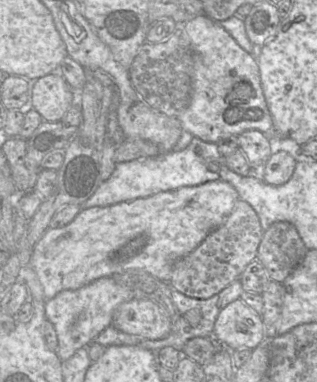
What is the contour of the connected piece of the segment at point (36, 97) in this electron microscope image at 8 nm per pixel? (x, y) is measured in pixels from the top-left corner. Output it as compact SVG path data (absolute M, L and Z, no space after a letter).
M52 72L31 84L30 104L44 121L61 121L73 104L72 88L60 72Z

